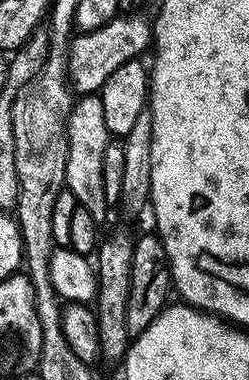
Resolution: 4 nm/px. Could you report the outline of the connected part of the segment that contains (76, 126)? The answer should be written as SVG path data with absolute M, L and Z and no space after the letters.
M100 94L81 95L74 102L71 117L67 123L67 169L65 187L77 199L78 207L87 209L91 217L101 225L105 223L105 214L111 211L111 205L103 193L103 149L111 141L107 120L103 117L103 101Z

